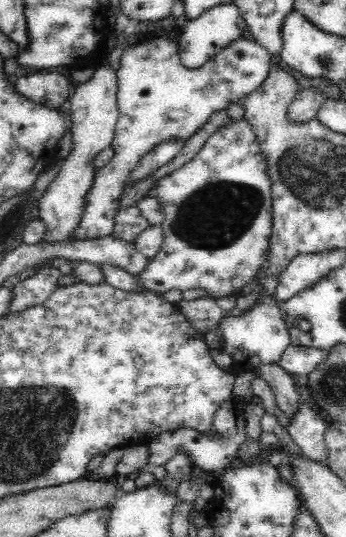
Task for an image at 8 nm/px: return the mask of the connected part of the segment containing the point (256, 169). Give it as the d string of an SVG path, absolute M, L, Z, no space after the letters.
M228 116L227 122L225 126L218 128L216 132L210 134L210 137L204 142L196 156L180 168L158 179L154 184L152 194L160 201L164 211L164 218L160 224L163 228L163 243L160 252L158 252L152 260L149 260L146 268L136 276L137 280L139 280L139 284L145 286L148 291L160 294L176 289L182 293L184 290L199 288L204 290L204 296L208 296L214 300L230 295L234 295L235 298L238 298L241 295L242 289L247 284L253 283L253 280L257 279L257 276L264 270L264 266L267 264L269 238L273 233L273 192L271 191L272 183L270 177L267 175L266 159L262 156L260 147L258 147L258 141L254 135L254 130L245 117L233 119Z

